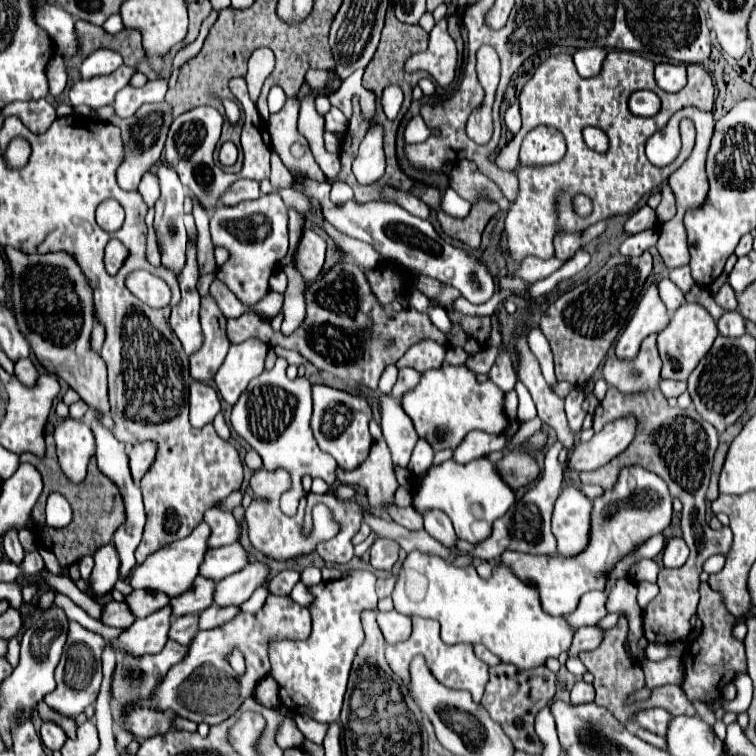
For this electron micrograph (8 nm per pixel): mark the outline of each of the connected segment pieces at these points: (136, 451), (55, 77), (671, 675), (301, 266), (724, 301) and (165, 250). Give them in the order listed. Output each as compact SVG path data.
M154 442L136 444L136 446L132 446L128 458L130 458L130 472L132 472L132 478L134 478L136 484L138 484L140 478L150 470L152 462L156 460L156 444L154 444Z
M54 56L50 62L54 62L54 66L48 66L48 80L52 84L52 96L60 96L62 90L66 88L66 80L68 80L66 64L64 64L62 56Z
M668 658L662 662L644 662L644 674L646 674L646 686L656 688L664 684L680 684L682 668L680 668L680 658Z
M306 226L302 232L302 240L296 254L296 268L306 278L306 284L310 280L316 280L322 266L324 266L324 254L326 254L326 240L320 232Z
M724 284L724 286L720 288L720 292L716 294L716 304L718 304L722 310L726 310L726 312L732 312L732 310L738 308L736 294L732 292L732 288L730 288L728 284Z
M160 164L156 168L156 176L160 180L160 198L156 202L156 218L154 218L154 230L162 254L162 264L174 270L174 274L180 272L184 266L184 252L186 252L186 228L184 228L184 210L182 202L186 198L186 190L180 184L176 172Z

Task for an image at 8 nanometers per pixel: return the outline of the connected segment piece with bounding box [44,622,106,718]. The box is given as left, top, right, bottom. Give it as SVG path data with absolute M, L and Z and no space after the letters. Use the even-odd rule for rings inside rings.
M70 622L70 630L68 630L68 644L64 646L62 652L62 660L56 668L56 690L44 696L44 702L56 710L62 716L68 718L76 718L78 714L84 712L86 706L96 702L96 696L100 692L100 684L102 684L102 662L100 662L100 654L104 650L106 642L94 634L84 630L80 624Z

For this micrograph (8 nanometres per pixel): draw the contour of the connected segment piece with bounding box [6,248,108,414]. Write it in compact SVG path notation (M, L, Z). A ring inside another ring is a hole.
M6 248L6 258L12 264L10 306L38 362L50 374L68 382L90 408L102 414L108 412L106 366L102 356L90 346L90 334L96 324L92 286L76 258L68 252L24 254L14 248Z

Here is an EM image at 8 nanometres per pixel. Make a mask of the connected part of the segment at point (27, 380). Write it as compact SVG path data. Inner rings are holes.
M30 358L18 360L18 362L14 364L14 374L16 374L16 378L18 378L24 386L34 386L36 380L38 380L38 370L36 370L36 366L32 364Z

